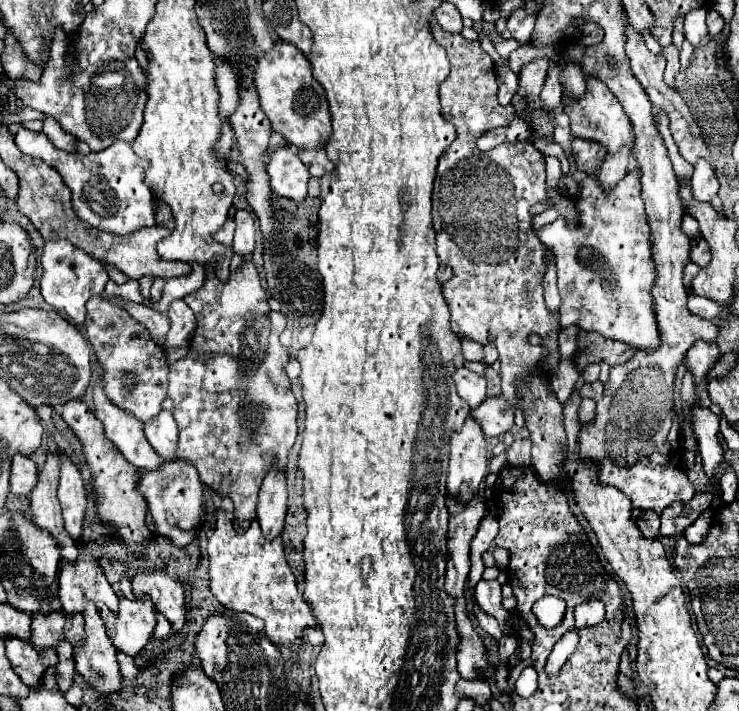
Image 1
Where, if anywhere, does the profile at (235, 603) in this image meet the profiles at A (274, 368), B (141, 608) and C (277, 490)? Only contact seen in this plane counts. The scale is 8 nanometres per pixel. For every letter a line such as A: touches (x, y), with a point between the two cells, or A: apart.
A: touches (233, 515)
B: apart
C: touches (263, 533)

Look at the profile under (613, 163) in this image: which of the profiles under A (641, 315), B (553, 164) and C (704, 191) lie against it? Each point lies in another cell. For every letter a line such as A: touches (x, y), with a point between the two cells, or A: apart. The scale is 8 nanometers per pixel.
A: touches (614, 186)
B: apart
C: apart

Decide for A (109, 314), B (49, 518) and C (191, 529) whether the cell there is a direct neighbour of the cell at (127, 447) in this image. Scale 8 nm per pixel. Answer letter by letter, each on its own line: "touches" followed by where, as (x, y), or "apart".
A: touches (112, 401)
B: apart
C: touches (152, 468)

